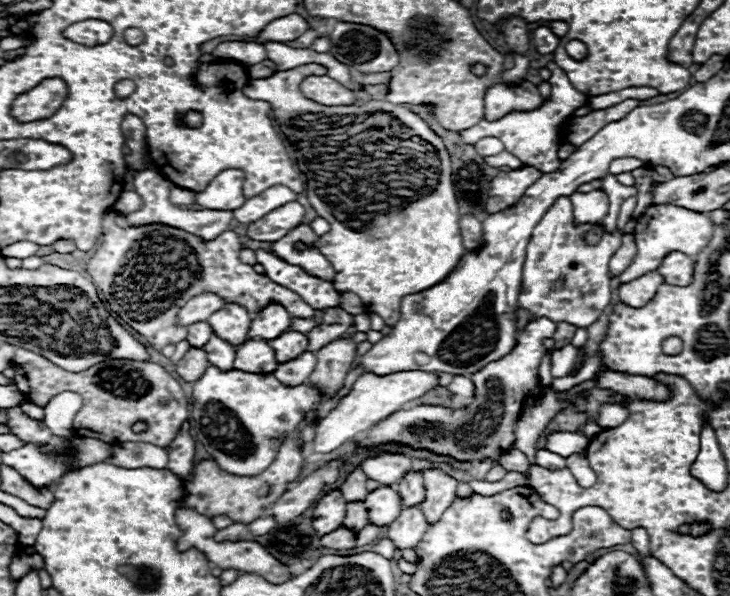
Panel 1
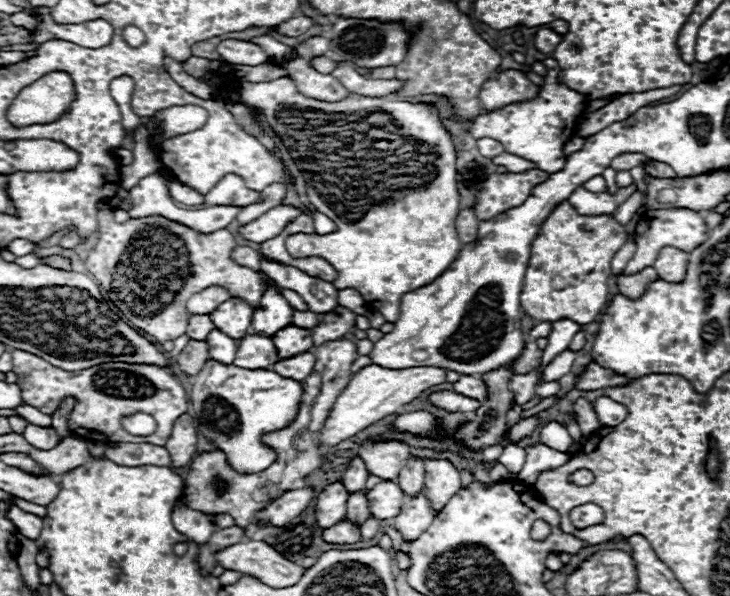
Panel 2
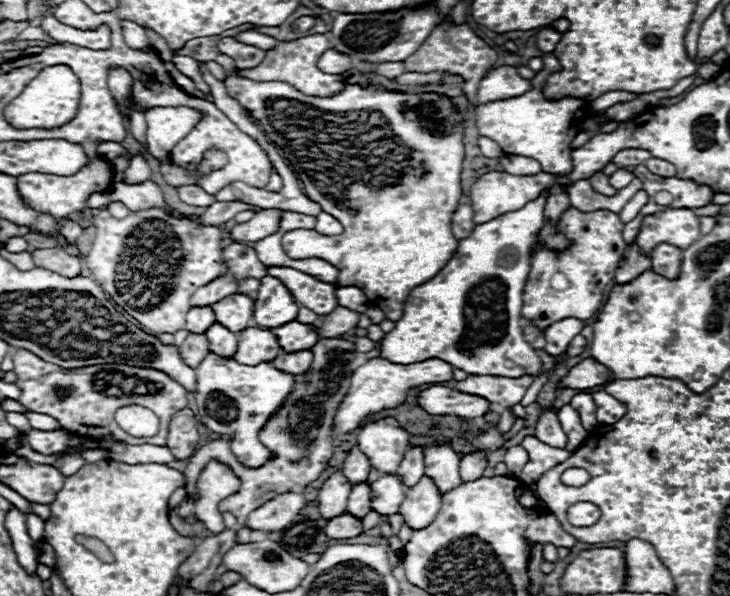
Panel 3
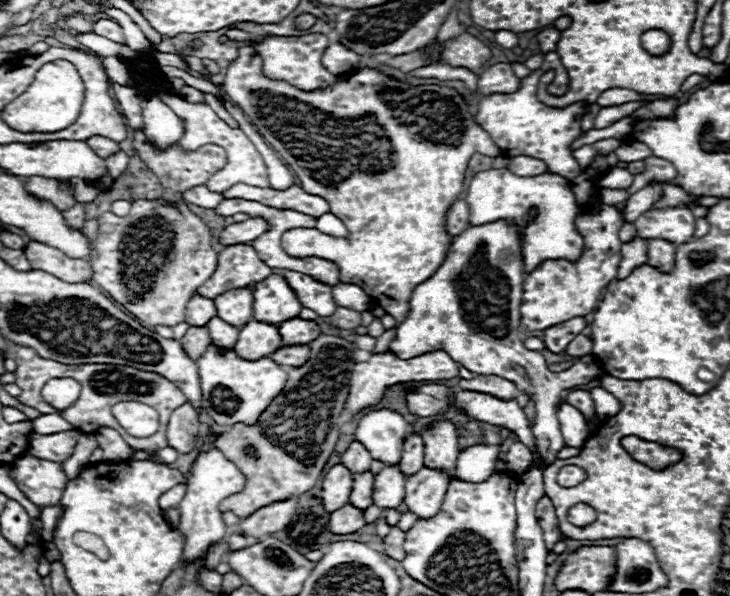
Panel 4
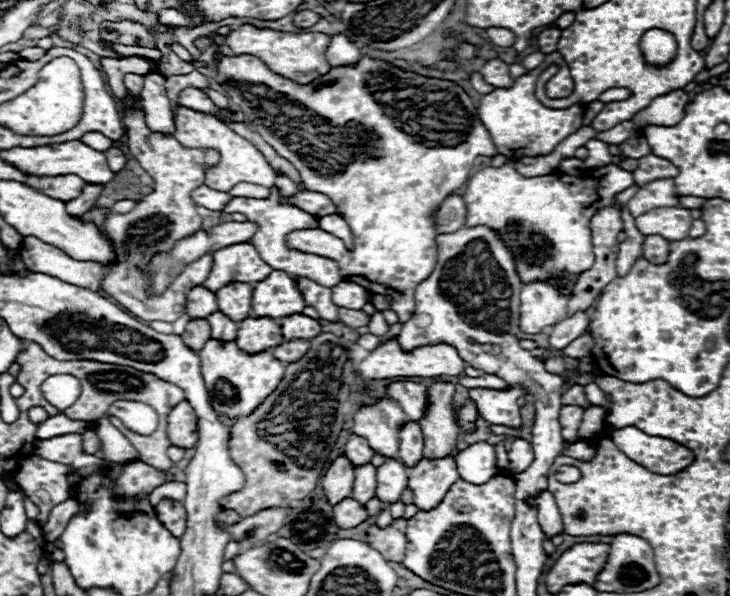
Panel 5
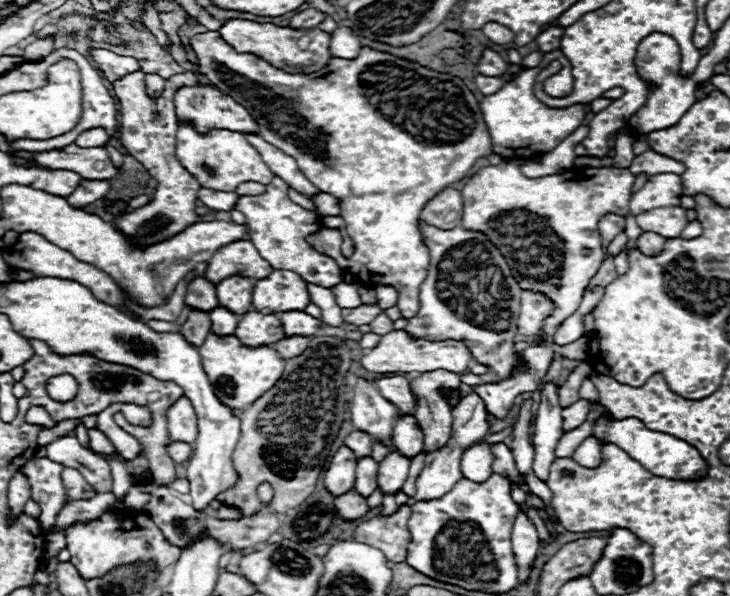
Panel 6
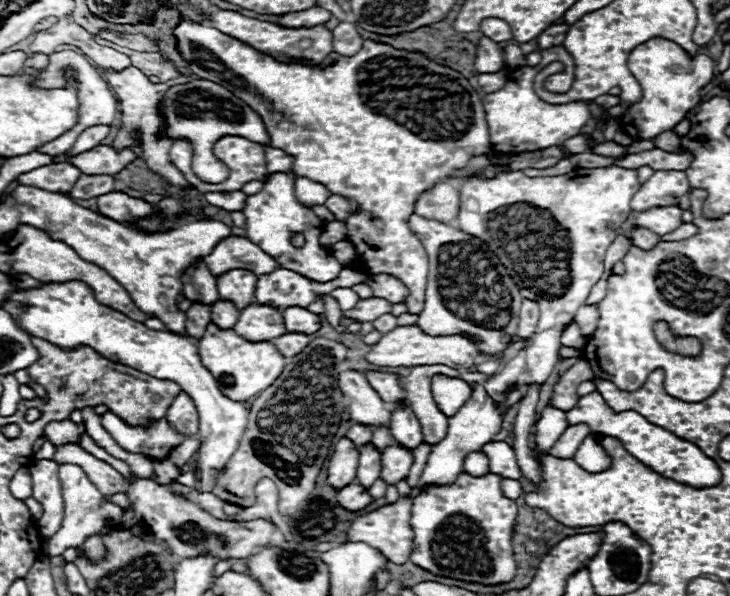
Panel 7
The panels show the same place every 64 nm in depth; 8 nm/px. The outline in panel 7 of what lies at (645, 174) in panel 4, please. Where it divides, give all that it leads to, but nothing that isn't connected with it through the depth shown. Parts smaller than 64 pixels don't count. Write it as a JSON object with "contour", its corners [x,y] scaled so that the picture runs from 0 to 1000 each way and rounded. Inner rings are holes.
{"contour":[[[888,252],[877,258],[860,258],[855,265],[844,268],[844,279],[858,282],[877,282],[877,279],[893,279],[896,285],[940,285],[948,272],[948,258],[918,258],[912,252]]]}

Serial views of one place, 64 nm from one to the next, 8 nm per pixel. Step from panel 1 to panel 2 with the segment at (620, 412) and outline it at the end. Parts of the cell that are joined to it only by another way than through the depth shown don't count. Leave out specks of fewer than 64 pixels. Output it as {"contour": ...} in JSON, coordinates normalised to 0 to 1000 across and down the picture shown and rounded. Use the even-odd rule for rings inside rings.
{"contour":[[[833,664],[816,668],[814,688],[816,688],[819,708],[825,708],[825,715],[844,715],[847,708],[852,708],[860,698],[858,681],[838,671],[838,668],[833,668]]]}

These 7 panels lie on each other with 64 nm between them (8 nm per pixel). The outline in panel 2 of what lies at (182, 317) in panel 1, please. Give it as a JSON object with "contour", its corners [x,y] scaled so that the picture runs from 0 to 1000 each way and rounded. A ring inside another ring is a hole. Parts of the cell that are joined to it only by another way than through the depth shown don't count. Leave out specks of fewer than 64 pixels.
{"contour":[[[288,480],[282,487],[274,487],[258,507],[258,530],[260,527],[290,527],[312,500],[315,500],[315,490],[301,480]]]}

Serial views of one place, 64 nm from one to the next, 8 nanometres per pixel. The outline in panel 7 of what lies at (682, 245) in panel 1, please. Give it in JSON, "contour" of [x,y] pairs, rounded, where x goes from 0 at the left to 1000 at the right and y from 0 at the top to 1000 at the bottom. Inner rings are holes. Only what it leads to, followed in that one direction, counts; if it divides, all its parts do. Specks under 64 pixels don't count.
{"contour":[[[901,346],[896,352],[882,352],[871,359],[871,376],[893,386],[896,393],[915,393],[934,376],[934,352],[929,346]]]}

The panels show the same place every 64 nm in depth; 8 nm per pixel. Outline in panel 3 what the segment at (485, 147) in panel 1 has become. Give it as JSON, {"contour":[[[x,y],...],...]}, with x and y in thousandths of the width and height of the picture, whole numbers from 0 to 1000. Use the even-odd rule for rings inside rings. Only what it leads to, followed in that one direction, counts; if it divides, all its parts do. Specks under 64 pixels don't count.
{"contour":[[[655,228],[655,238],[658,238],[658,248],[660,248],[663,262],[668,262],[668,265],[685,265],[688,262],[688,248],[679,238],[674,238],[671,232]]]}

